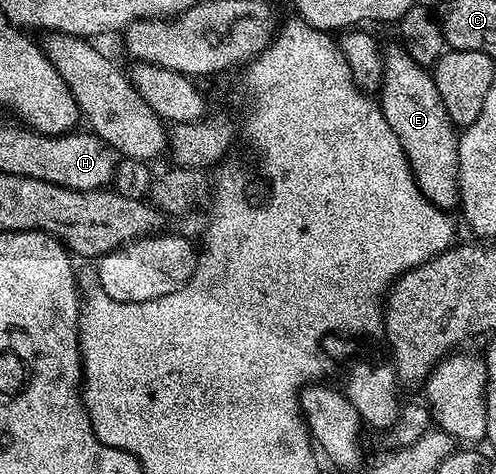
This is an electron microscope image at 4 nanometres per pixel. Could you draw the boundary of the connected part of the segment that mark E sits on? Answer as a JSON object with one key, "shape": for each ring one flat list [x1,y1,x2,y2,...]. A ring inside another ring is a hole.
{"shape":[[400,45,389,48,386,46,383,54,384,71,379,88,383,117,387,117,391,133,395,133,395,137,399,137,399,145,403,145,403,153,407,157,419,190,436,207,456,208,461,197,458,128,450,121,447,109,443,105,443,97,439,97,439,89,426,68,411,61,405,48]]}

